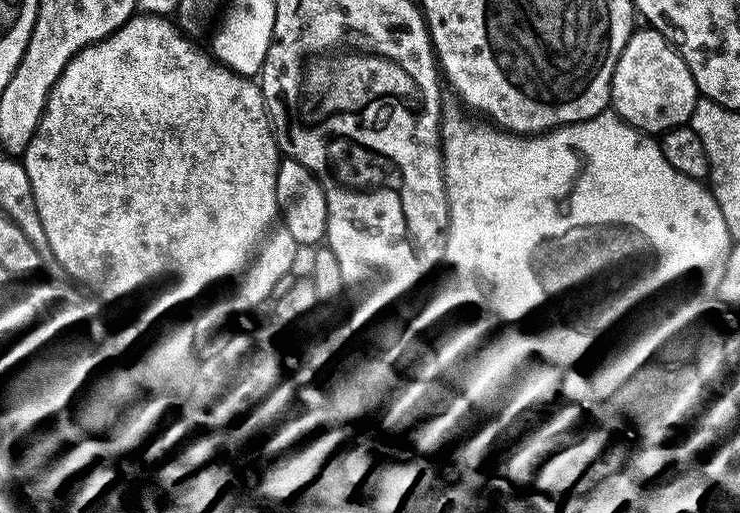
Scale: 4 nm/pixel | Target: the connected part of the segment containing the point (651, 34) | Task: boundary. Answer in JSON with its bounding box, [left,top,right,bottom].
[611,27,698,134]

